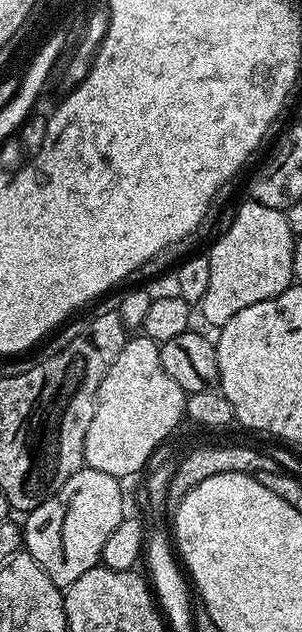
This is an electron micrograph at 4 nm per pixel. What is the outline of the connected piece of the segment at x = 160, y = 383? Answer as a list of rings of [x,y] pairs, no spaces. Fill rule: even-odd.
[[[138,333],[136,337],[127,338],[124,349],[120,349],[120,357],[116,357],[116,361],[112,361],[112,369],[108,369],[108,373],[104,373],[104,381],[100,381],[100,389],[98,396],[94,402],[94,412],[92,413],[92,425],[88,425],[88,433],[84,437],[84,453],[82,458],[85,466],[92,469],[100,469],[100,473],[108,473],[112,477],[116,477],[119,481],[129,475],[137,476],[138,471],[142,471],[146,467],[146,462],[154,455],[154,450],[173,433],[178,427],[178,422],[183,422],[186,413],[186,396],[187,392],[180,389],[180,385],[176,385],[176,381],[172,381],[172,377],[168,377],[164,365],[160,361],[160,346],[153,339],[149,339],[147,335]]]

